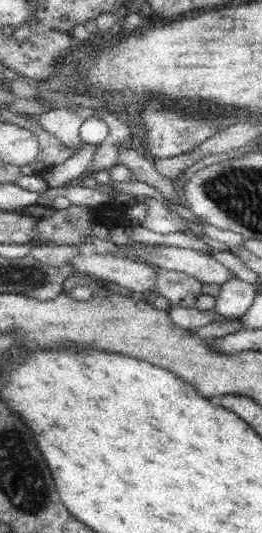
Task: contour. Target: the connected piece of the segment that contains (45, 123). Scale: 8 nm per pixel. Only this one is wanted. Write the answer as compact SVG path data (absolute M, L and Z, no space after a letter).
M86 107L79 113L68 113L64 109L58 109L49 110L44 113L26 113L19 115L28 121L34 121L44 131L54 135L60 143L72 149L72 154L74 154L73 150L82 144L81 138L79 137L80 124L86 118L93 116L93 114L94 110Z

